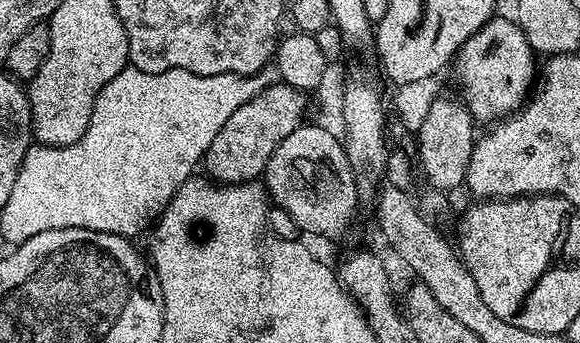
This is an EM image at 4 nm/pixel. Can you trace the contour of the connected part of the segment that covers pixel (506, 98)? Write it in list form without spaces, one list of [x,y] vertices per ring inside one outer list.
[[[494,16],[490,18],[487,25],[479,28],[479,32],[475,32],[461,45],[461,49],[457,51],[455,67],[457,66],[457,78],[461,81],[461,90],[465,93],[463,105],[472,116],[474,123],[496,124],[501,119],[520,111],[534,89],[535,79],[539,74],[539,62],[537,66],[535,59],[537,58],[531,44],[528,43],[527,36],[512,17]]]

